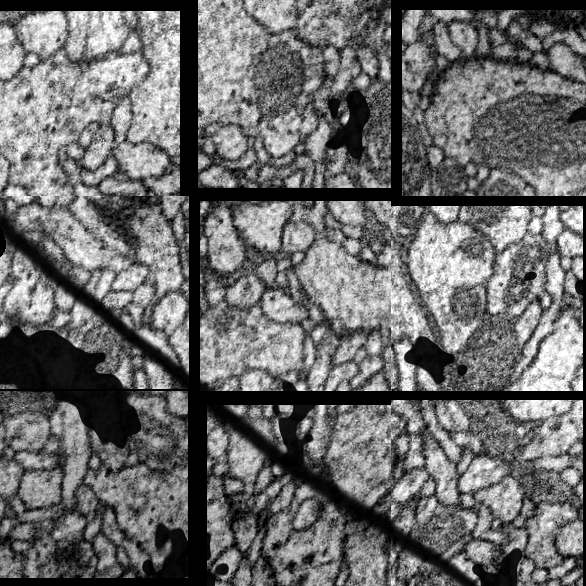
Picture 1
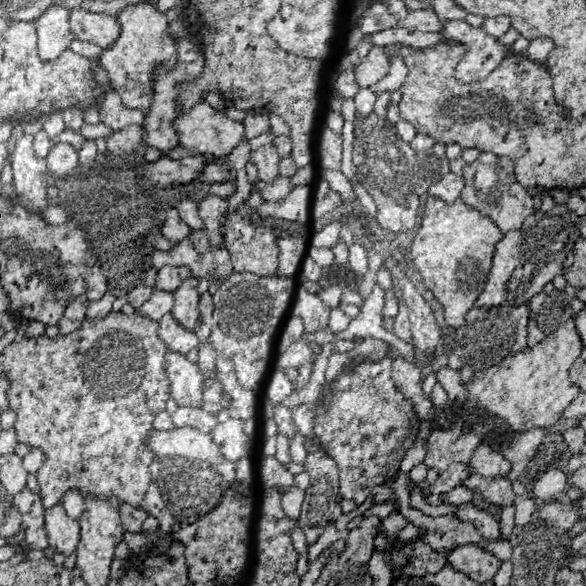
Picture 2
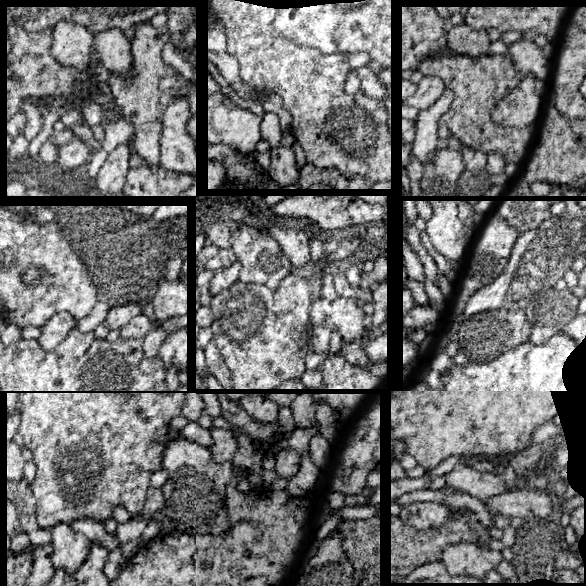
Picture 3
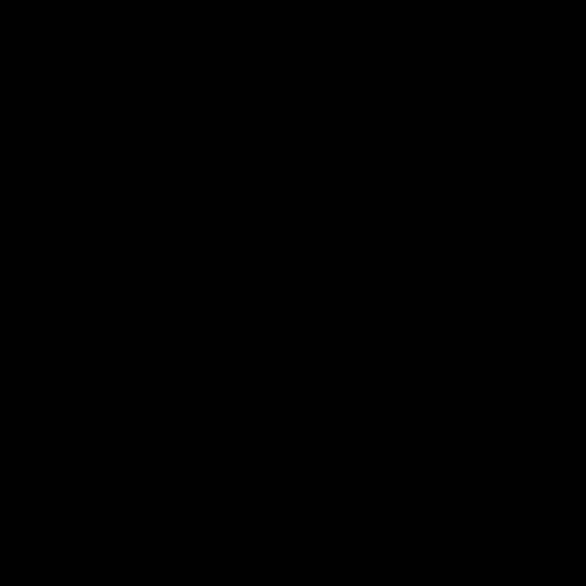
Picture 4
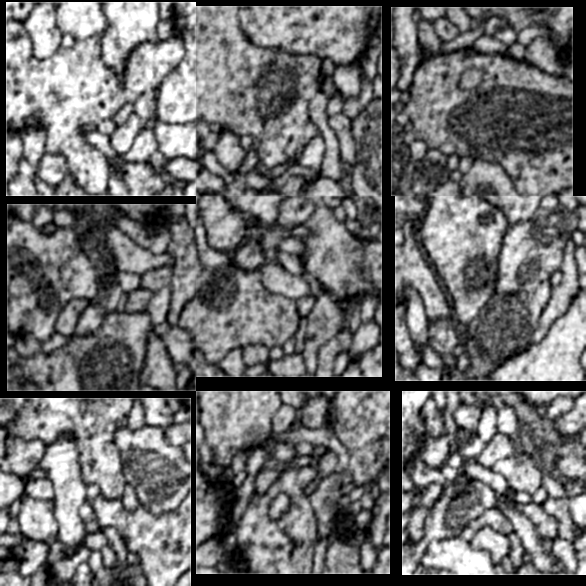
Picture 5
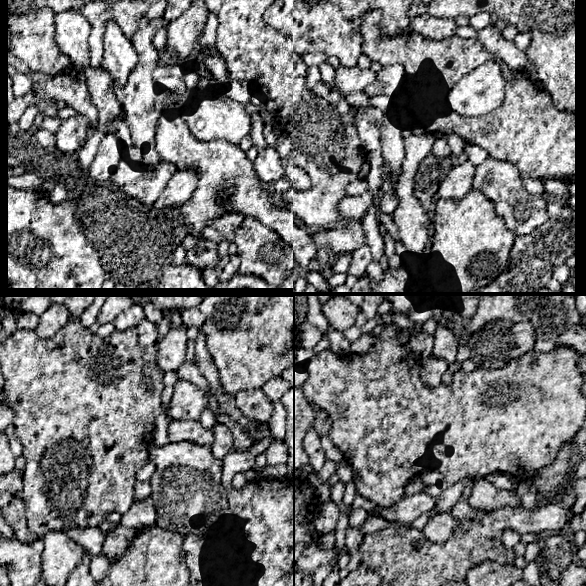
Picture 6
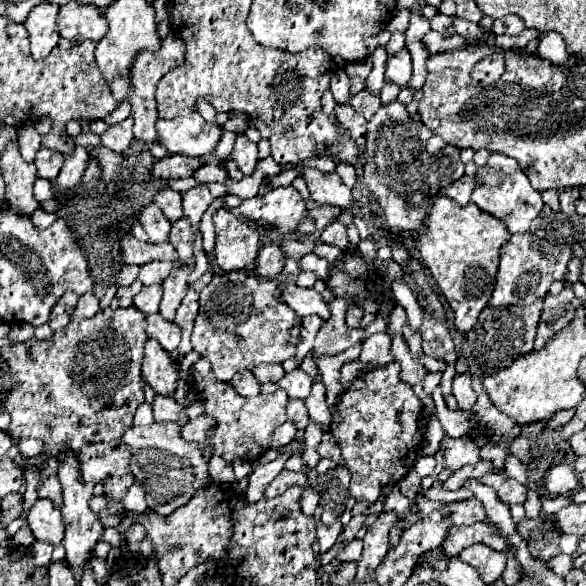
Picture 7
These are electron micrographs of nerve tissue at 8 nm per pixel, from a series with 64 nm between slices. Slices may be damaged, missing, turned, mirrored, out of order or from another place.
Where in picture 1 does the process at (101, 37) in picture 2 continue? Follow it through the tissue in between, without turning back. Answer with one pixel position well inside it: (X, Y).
(44, 33)

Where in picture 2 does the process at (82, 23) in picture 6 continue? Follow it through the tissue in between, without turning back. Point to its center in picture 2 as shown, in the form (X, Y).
(53, 28)

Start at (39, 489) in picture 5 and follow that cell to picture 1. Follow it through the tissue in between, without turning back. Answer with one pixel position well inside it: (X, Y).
(31, 461)

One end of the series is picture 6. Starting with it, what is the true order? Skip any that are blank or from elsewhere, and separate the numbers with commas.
6, 3, 2, 7, 5, 1

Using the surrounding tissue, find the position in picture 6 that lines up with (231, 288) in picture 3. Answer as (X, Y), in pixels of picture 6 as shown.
(227, 276)

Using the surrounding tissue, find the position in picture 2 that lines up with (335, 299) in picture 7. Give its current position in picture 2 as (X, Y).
(321, 297)

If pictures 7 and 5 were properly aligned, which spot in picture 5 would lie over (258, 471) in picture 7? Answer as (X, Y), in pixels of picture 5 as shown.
(257, 459)

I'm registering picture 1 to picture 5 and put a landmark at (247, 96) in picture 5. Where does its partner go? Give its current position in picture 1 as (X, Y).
(253, 90)

